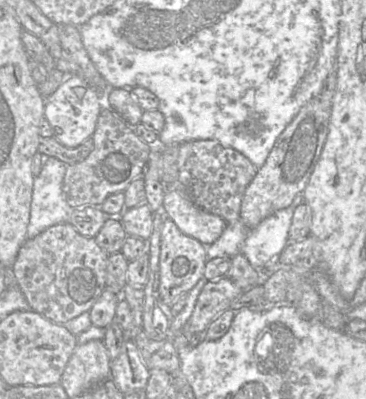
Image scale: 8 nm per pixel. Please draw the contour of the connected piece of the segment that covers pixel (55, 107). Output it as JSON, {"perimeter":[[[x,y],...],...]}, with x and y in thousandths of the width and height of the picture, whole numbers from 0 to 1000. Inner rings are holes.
{"perimeter":[[[180,185],[186,193],[156,226],[123,248],[120,293],[145,326],[145,346],[186,371],[205,371],[251,343],[270,286],[287,263],[279,226],[249,216],[216,188]]]}

